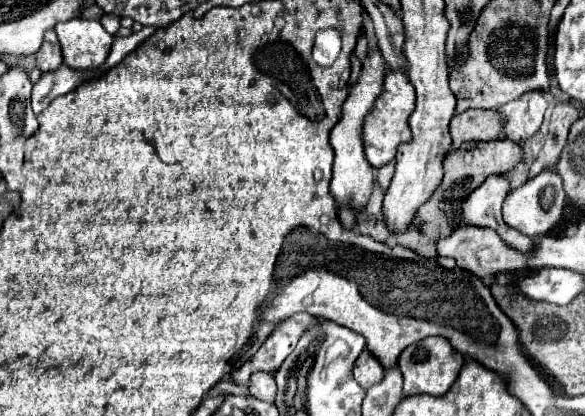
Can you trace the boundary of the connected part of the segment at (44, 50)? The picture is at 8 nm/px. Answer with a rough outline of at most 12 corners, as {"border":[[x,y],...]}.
{"border":[[48,30],[36,66],[54,72],[62,64],[58,36]]}

